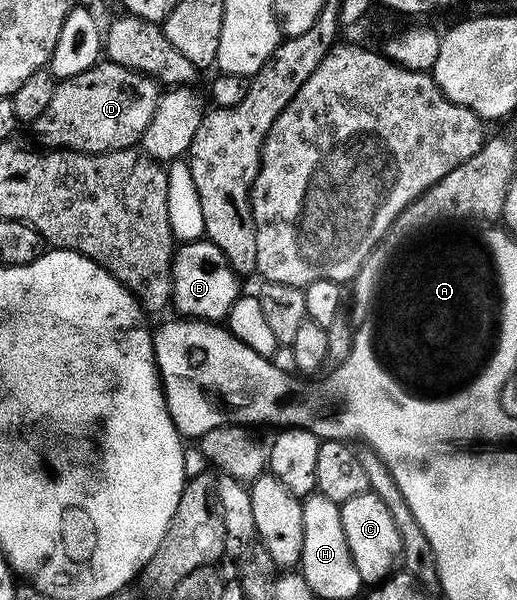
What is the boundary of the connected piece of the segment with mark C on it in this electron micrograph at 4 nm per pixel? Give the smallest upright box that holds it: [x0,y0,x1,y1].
[340,492,402,584]

